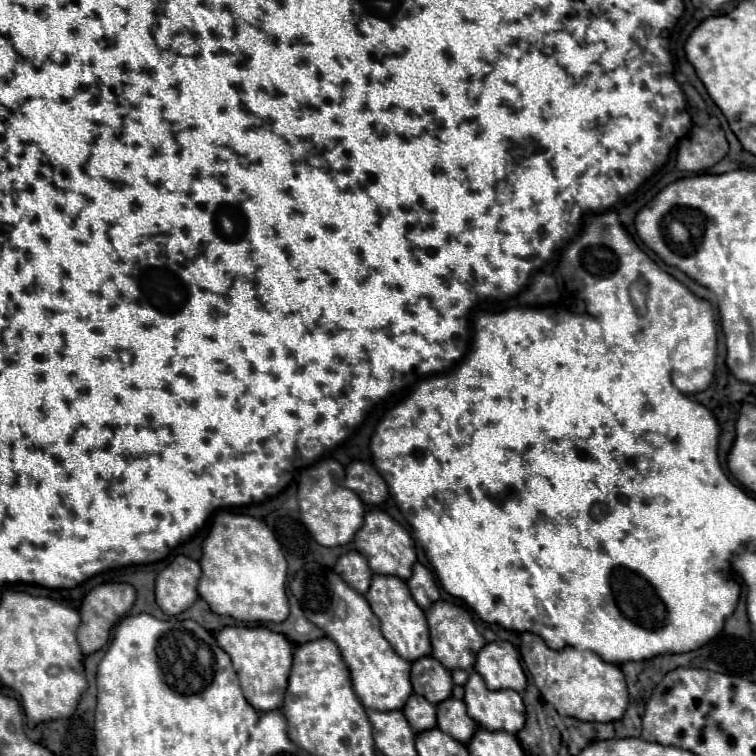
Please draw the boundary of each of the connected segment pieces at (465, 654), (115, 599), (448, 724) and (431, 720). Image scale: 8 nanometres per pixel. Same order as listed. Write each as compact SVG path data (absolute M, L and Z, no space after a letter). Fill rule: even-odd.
M436 601L426 611L428 627L430 627L430 641L432 641L432 657L438 659L448 671L452 669L472 669L478 651L486 645L484 637L478 633L472 615L454 603L448 601Z
M104 583L104 585L94 587L94 589L84 597L82 607L80 607L82 623L80 623L80 627L78 627L78 643L80 643L84 655L94 653L94 651L102 649L102 647L108 643L112 627L116 625L118 617L124 617L126 611L132 609L134 599L136 599L136 589L134 589L132 585L128 585L128 583Z
M446 699L444 703L438 705L438 727L452 735L458 743L470 743L474 731L476 731L476 721L468 715L464 701L460 699Z
M412 695L402 711L404 711L410 727L416 733L422 733L422 731L428 731L428 729L436 727L436 705L428 703L420 695Z

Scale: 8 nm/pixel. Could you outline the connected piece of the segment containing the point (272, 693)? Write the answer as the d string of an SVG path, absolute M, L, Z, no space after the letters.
M224 627L216 633L216 641L230 655L246 701L260 713L280 709L292 667L294 645L284 635L266 627Z

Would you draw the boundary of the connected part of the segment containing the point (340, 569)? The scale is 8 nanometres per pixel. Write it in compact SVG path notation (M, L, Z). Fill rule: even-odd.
M348 551L344 553L334 571L350 585L354 587L358 593L366 593L370 587L370 579L372 579L372 571L364 559L364 555L360 555L358 551Z

